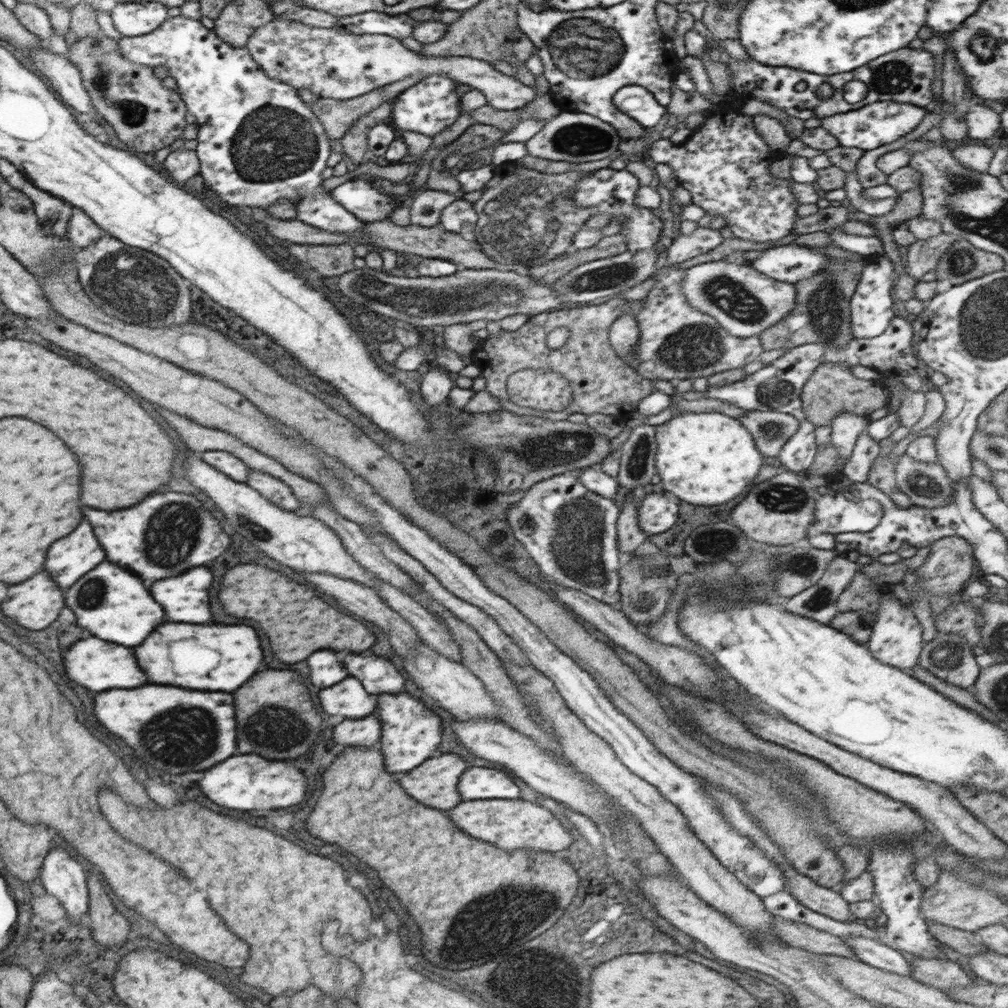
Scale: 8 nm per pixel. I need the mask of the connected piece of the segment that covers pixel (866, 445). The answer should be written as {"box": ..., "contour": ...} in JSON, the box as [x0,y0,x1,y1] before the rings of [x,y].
{"box":[843,428,880,483],"contour":[[[867,428],[859,434],[850,458],[843,466],[843,474],[854,483],[866,482],[872,462],[878,458],[880,446],[867,432]]]}

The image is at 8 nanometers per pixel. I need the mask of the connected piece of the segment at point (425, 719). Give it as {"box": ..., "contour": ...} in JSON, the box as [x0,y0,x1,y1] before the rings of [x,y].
{"box":[374,692,442,772],"contour":[[[406,692],[381,694],[376,700],[374,714],[381,722],[377,746],[382,751],[384,766],[388,772],[410,772],[424,760],[439,753],[438,745],[442,740],[441,718],[420,700],[412,698]]]}

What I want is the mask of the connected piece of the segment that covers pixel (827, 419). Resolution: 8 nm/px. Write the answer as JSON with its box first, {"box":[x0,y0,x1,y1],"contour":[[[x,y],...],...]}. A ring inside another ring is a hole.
{"box":[801,362,890,427],"contour":[[[830,362],[816,367],[801,392],[802,411],[806,419],[816,427],[830,425],[835,416],[843,413],[866,417],[874,410],[888,406],[890,398],[885,379],[860,380],[852,375],[846,364]]]}

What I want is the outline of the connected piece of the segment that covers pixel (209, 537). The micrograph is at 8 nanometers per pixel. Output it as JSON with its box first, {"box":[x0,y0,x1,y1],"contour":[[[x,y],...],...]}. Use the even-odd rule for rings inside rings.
{"box":[84,492,230,582],"contour":[[[166,492],[166,494],[150,494],[144,498],[144,502],[138,502],[138,506],[124,508],[124,510],[96,510],[84,506],[84,518],[92,522],[92,530],[96,530],[96,538],[100,538],[100,546],[108,550],[108,561],[116,562],[118,566],[124,566],[132,572],[136,572],[146,582],[156,582],[162,578],[176,576],[192,566],[202,566],[220,554],[226,552],[230,546],[230,537],[226,535],[218,525],[218,521],[208,511],[200,500],[188,494],[178,492]]]}

